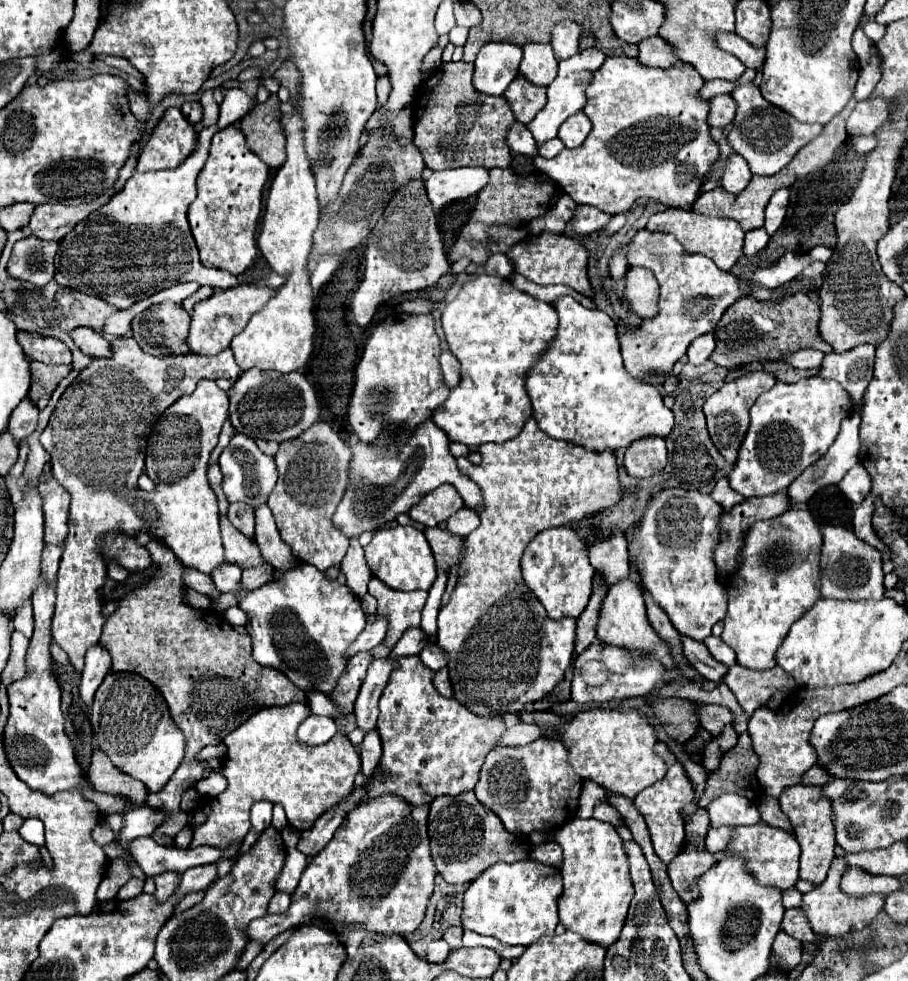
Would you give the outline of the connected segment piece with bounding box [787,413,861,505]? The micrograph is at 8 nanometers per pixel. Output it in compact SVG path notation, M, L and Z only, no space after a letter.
M851 413L851 415L843 421L841 433L839 433L837 441L829 447L829 451L827 451L817 463L809 465L809 467L787 487L787 497L789 497L789 501L791 501L793 505L797 505L797 503L807 503L807 501L815 495L815 491L821 489L821 487L825 487L825 485L835 485L835 483L839 483L839 481L845 477L845 473L857 463L857 453L859 453L859 423L861 423L861 417L859 417L857 413Z

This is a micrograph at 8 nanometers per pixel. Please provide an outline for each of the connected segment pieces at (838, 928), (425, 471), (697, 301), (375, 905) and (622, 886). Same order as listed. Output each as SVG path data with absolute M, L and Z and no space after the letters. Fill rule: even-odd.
M835 857L833 863L831 863L827 879L802 897L800 908L806 914L807 919L809 919L809 925L811 925L811 929L816 934L844 936L847 933L853 933L853 931L861 931L885 907L887 895L881 895L881 893L873 893L865 896L850 896L842 893L839 881L841 881L841 875L843 875L845 869L847 869L845 859L843 857ZM859 905L863 905L863 909Z
M429 419L413 433L379 437L377 445L351 445L353 459L349 467L349 487L341 499L333 523L347 535L359 537L365 531L375 531L393 521L399 513L407 513L413 503L419 503L429 491L443 483L455 485L469 509L481 509L483 497L477 483L459 473L455 457L449 453L447 435Z
M641 229L629 241L627 259L629 265L639 265L653 271L659 283L659 311L653 319L645 319L637 329L627 329L621 337L621 353L625 369L637 381L645 381L649 375L667 375L673 365L687 353L687 347L693 339L709 333L719 323L725 309L747 295L751 283L759 283L767 289L777 289L787 281L793 281L811 261L829 261L833 255L827 247L811 249L811 255L785 253L775 265L759 269L751 275L737 277L729 271L721 271L709 257L699 253L685 253L683 245L671 233L651 233ZM655 239L673 239L673 241L655 241Z
M393 795L349 811L329 845L303 871L289 909L251 921L249 939L271 941L283 931L311 923L335 933L343 927L363 927L377 935L411 935L425 917L437 875L429 853L427 815L429 805L411 807Z
M575 817L551 835L534 831L530 834L530 839L534 845L554 840L563 849L561 875L565 891L559 899L559 919L565 925L565 929L575 931L587 937L589 941L597 941L599 945L613 945L623 929L627 909L635 893L629 875L627 853L623 849L623 839L619 837L617 829L597 819Z

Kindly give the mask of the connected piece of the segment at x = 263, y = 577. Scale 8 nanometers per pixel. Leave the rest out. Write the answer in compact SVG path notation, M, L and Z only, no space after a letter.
M261 565L257 569L245 569L243 571L243 579L241 579L241 591L255 591L257 587L265 585L273 575L273 567L271 565Z

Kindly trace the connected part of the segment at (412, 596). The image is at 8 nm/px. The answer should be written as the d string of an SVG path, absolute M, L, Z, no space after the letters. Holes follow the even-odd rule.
M373 577L369 581L369 593L377 599L377 615L389 617L387 621L387 635L383 643L393 649L405 627L419 627L421 609L425 605L425 591L395 591L387 587L381 579ZM411 615L411 621L403 621Z

